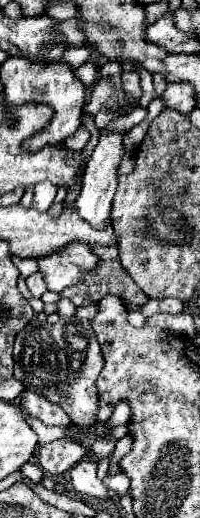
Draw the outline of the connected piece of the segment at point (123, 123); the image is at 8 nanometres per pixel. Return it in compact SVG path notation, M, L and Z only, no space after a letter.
M135 108L135 110L131 110L129 114L125 114L125 116L121 116L121 118L117 118L117 120L113 120L109 126L107 126L107 130L121 130L121 132L129 132L133 126L137 126L139 122L143 122L147 118L147 108Z

